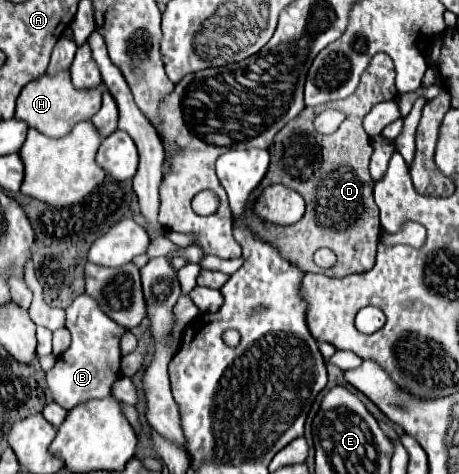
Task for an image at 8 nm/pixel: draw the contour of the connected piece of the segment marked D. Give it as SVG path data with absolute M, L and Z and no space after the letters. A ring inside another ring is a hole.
M376 53L370 61L370 65L366 67L366 71L362 73L362 79L360 79L360 85L358 89L346 97L346 99L340 99L340 101L332 101L332 103L326 103L326 105L320 105L320 107L306 107L296 119L292 119L288 125L284 125L284 129L278 131L278 135L274 137L274 145L270 147L270 169L268 169L268 175L264 177L264 181L260 183L260 187L254 191L252 199L254 201L262 189L270 187L270 185L286 185L290 189L294 189L296 193L300 193L306 201L306 213L304 217L294 223L294 225L274 225L274 223L268 223L268 221L262 221L252 213L248 213L248 221L250 221L250 227L252 231L256 231L264 241L270 241L272 245L276 245L286 259L290 259L292 263L296 263L302 271L306 273L324 273L324 275L330 275L330 277L346 277L346 275L352 275L352 273L364 273L364 271L370 271L374 267L374 257L376 257L376 241L378 241L378 233L380 233L380 219L378 219L378 207L374 203L374 195L372 195L372 187L374 187L374 181L370 177L370 157L372 157L372 141L368 137L368 133L364 131L362 127L362 121L364 117L368 115L368 111L380 103L380 101L392 101L396 99L396 87L394 87L394 63L392 59L386 55L386 53ZM324 109L338 109L338 111L344 111L346 113L346 121L340 125L340 129L332 135L322 135L322 133L316 133L312 121L314 117L324 111ZM320 247L328 247L336 253L338 261L334 267L330 269L320 269L314 261L312 261L312 255L316 249Z

